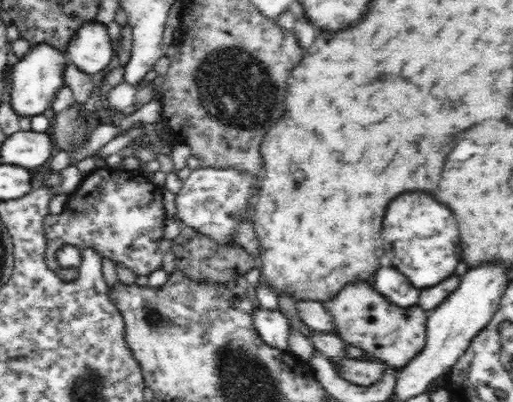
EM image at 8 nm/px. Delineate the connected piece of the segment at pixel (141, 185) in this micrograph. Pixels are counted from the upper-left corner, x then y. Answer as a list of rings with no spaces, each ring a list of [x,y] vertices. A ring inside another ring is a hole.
[[[98,170],[82,182],[76,196],[70,198],[66,210],[58,216],[50,213],[42,220],[46,250],[43,252],[48,268],[63,281],[76,280],[80,269],[60,267],[56,252],[71,244],[78,248],[94,249],[100,257],[124,264],[136,276],[148,276],[162,266],[160,240],[164,239],[166,211],[163,192],[142,172]]]

